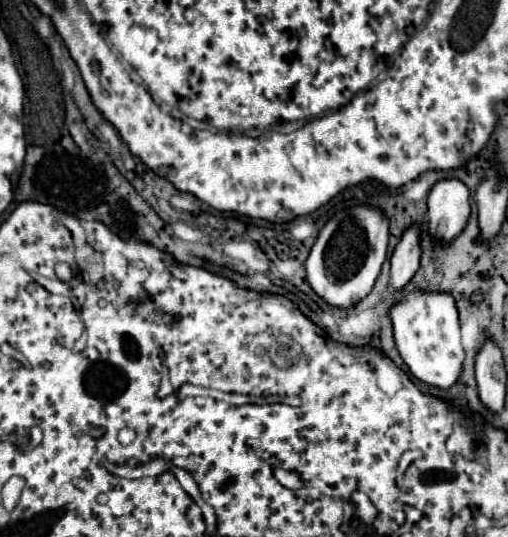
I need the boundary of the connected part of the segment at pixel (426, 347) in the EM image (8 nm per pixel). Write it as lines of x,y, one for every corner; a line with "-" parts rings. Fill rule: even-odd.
416,291
416,297
412,301
396,303
390,311
390,317
394,323
394,339
398,351
410,373
430,387
450,389
460,379
464,363
458,311
452,295

